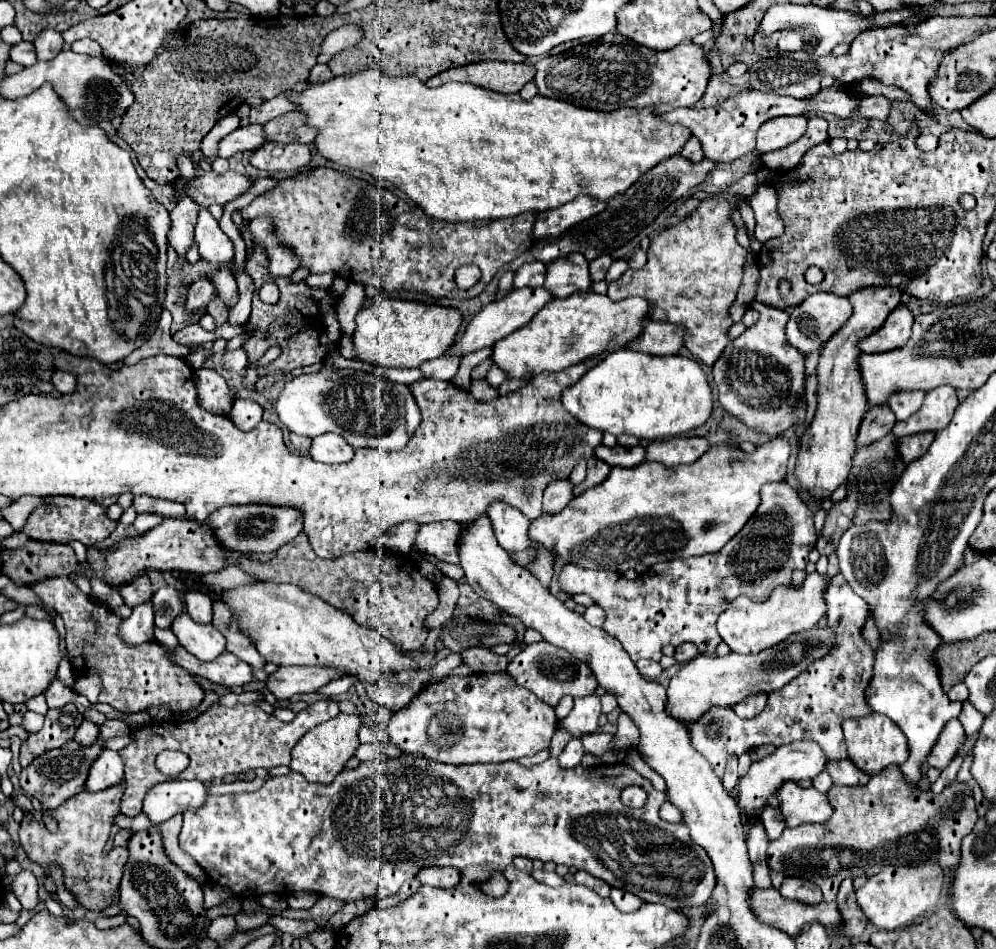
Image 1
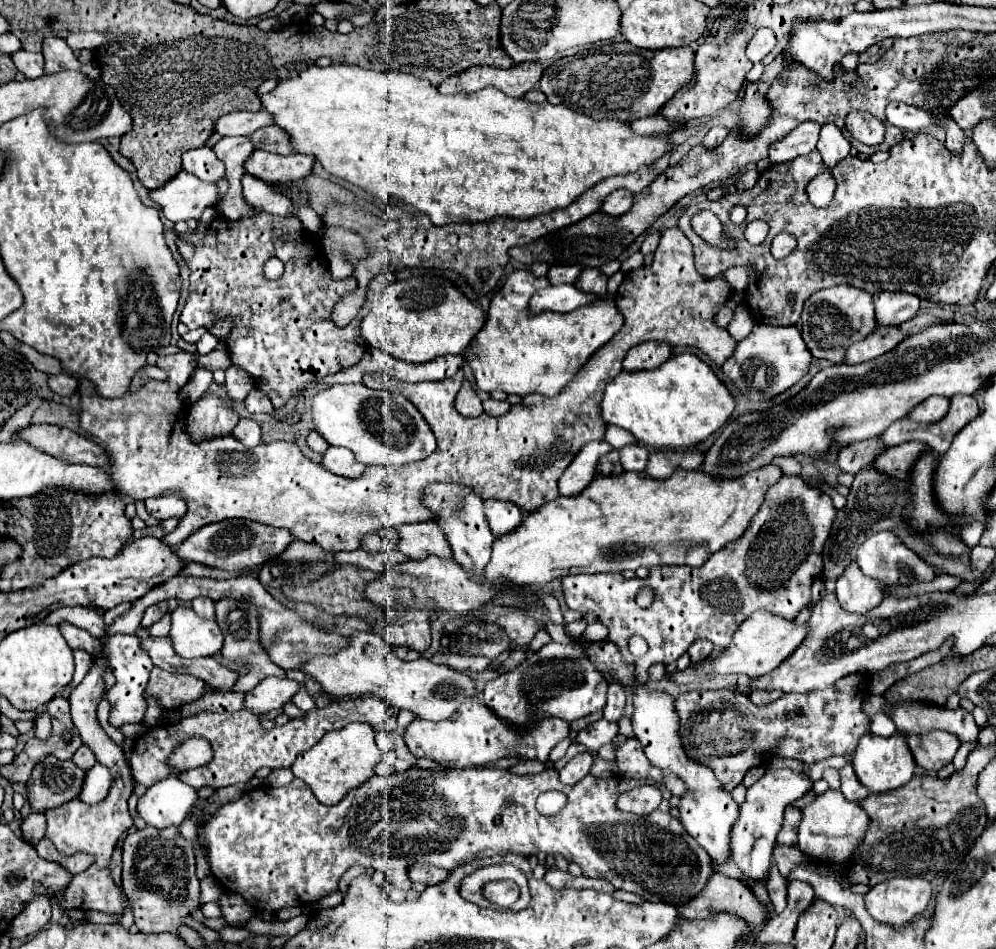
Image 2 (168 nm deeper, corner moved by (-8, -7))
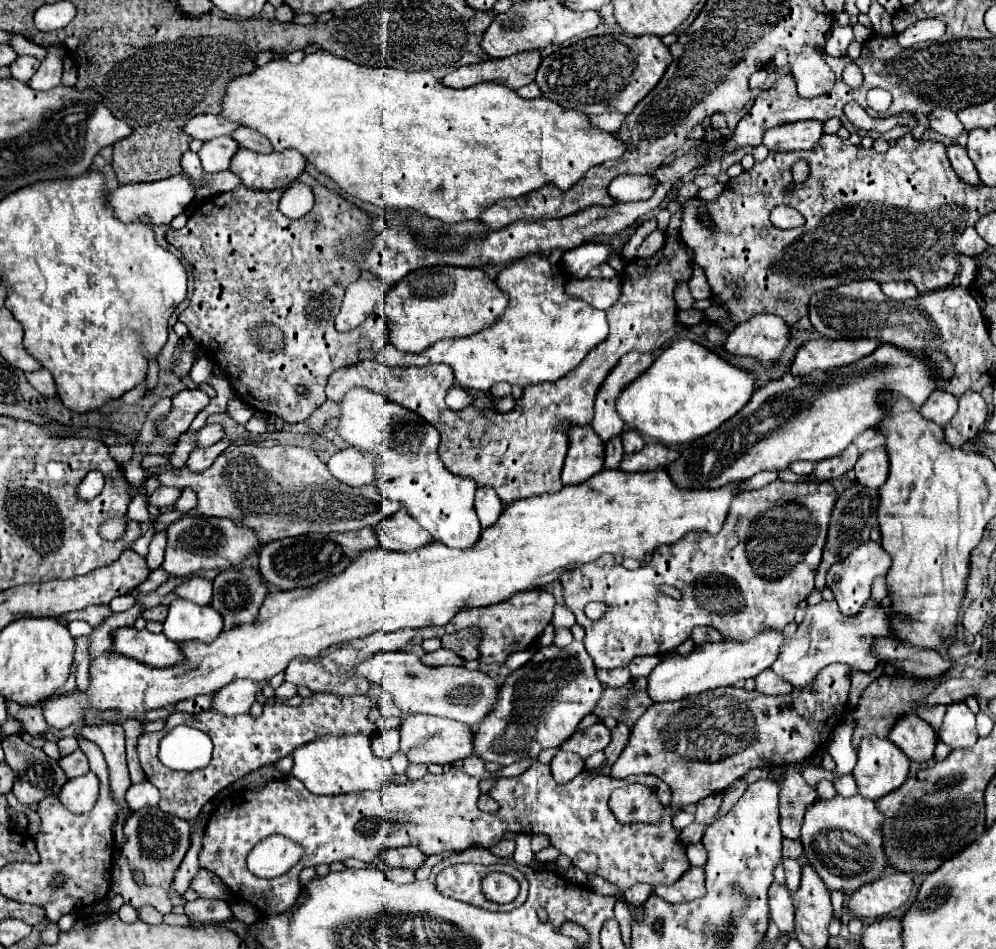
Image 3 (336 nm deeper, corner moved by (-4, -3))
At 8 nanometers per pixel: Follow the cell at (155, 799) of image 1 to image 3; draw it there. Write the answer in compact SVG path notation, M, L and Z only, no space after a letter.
M142 781L142 783L130 785L126 793L126 801L132 811L138 811L142 807L156 807L160 801L160 793L150 781Z

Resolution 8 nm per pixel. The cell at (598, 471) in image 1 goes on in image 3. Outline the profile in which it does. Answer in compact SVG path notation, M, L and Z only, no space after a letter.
M612 437L612 441L606 443L606 461L604 461L604 467L606 469L616 469L616 465L622 461L622 457L624 457L622 439L620 437Z

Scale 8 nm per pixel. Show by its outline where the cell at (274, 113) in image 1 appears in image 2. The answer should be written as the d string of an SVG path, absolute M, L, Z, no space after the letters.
M236 111L220 117L216 121L216 131L222 137L234 137L234 135L252 135L256 129L268 127L274 123L274 117L268 111Z

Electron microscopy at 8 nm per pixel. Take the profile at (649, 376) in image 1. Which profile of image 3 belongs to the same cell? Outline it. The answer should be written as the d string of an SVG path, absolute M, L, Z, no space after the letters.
M676 339L644 375L620 393L616 409L630 427L664 445L674 445L704 437L734 417L752 399L756 381L756 373L738 369L704 345Z

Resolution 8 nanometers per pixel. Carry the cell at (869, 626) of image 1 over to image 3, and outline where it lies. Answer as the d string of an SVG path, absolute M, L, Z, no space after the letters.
M872 599L864 605L864 609L856 617L846 617L838 611L836 601L820 601L816 605L806 607L804 621L798 625L796 635L784 639L780 645L780 657L776 659L776 673L790 681L794 687L808 687L814 675L830 663L846 663L852 669L874 671L876 655L872 651L872 641L876 637L890 637L892 627L888 621L888 611L878 607Z

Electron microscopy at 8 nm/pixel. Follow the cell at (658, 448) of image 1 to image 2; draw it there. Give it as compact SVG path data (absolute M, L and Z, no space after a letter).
M652 451L646 473L654 479L668 479L676 469L700 469L702 463L700 451Z

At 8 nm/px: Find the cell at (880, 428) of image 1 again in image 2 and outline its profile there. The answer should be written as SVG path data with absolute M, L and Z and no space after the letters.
M872 437L868 441L858 441L856 445L846 445L844 449L840 449L838 465L840 465L842 471L856 475L860 469L872 465L874 459L884 449L886 449L886 445L882 445L880 437Z

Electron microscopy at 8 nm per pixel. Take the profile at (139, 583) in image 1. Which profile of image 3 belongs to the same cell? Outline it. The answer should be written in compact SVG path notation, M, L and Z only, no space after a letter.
M158 605L158 607L146 609L146 611L142 613L142 617L144 617L146 621L160 621L160 623L164 623L164 619L166 619L166 607L164 607L164 605Z

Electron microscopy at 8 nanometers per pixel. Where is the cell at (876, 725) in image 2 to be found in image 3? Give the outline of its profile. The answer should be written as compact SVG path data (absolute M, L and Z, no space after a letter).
M938 705L934 709L924 709L924 711L918 711L918 717L922 717L924 721L928 721L932 727L940 727L942 725L942 719L944 719L944 713L946 713L946 707Z

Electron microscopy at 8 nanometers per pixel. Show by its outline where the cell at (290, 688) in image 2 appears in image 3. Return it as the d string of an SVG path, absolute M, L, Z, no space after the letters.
M250 679L232 681L224 689L216 691L216 695L212 699L212 709L222 715L248 713L250 705L256 701L256 693L262 691L262 687L264 687L264 683L250 681Z

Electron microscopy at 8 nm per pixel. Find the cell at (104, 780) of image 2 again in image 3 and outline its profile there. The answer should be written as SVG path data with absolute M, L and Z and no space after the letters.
M86 773L82 777L70 779L64 783L64 789L60 789L60 803L70 813L86 813L94 807L98 797L98 777L92 773Z

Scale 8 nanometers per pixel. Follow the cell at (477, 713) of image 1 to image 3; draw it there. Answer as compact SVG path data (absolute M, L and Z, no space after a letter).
M410 715L400 723L400 751L410 763L454 763L474 751L474 731L452 719L432 715Z

